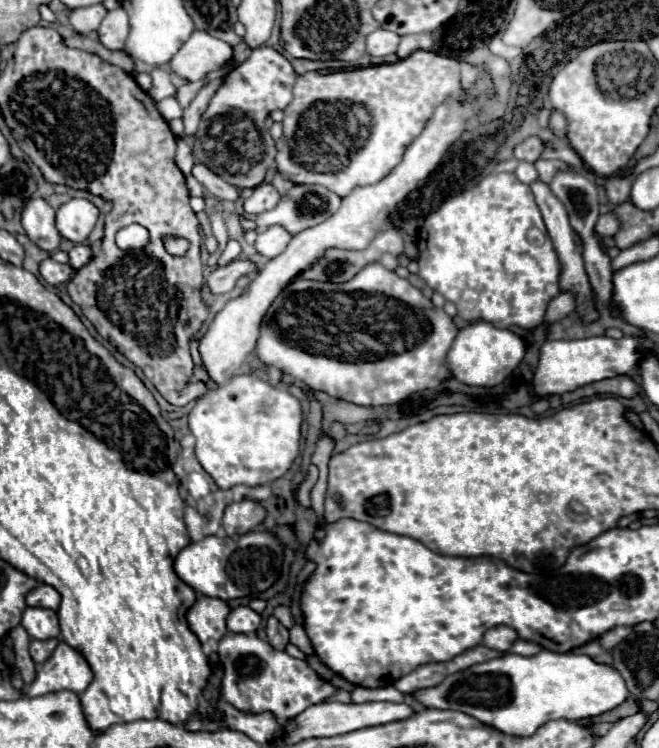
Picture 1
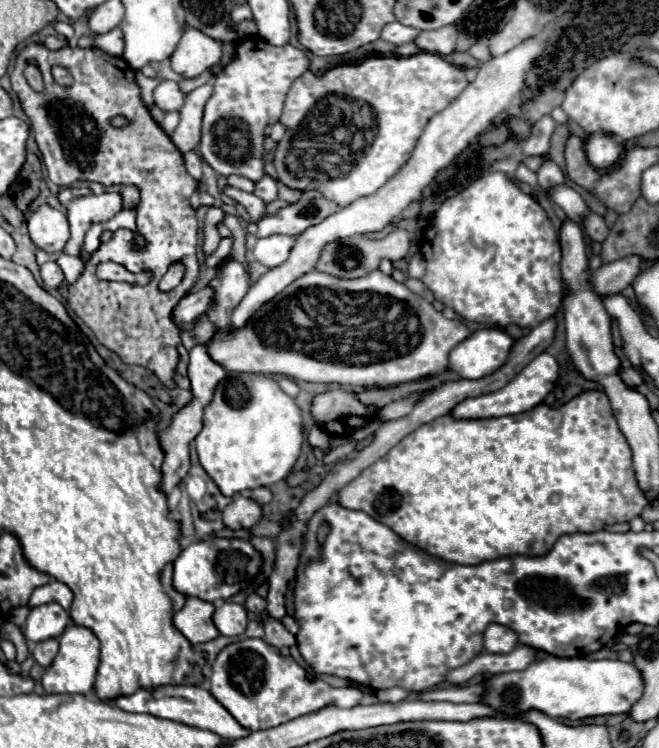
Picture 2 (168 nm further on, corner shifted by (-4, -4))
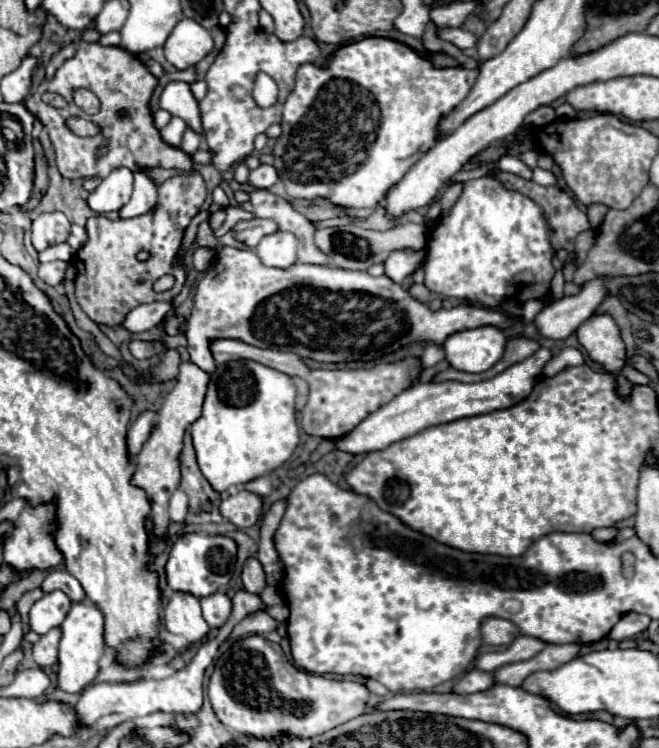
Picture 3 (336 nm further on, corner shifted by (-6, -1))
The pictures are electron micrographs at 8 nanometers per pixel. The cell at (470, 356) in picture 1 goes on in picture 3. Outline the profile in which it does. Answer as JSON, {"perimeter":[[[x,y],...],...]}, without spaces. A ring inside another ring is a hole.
{"perimeter":[[[492,325],[454,333],[444,341],[446,361],[466,373],[484,373],[494,367],[506,351],[506,335]]]}

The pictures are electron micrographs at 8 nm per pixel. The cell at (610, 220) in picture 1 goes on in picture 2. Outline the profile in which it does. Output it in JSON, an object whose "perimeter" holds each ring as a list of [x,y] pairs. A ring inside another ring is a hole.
{"perimeter":[[[592,212],[584,218],[582,228],[584,228],[586,236],[588,236],[590,240],[594,240],[594,242],[604,242],[606,236],[608,236],[608,228],[606,228],[606,224],[604,224],[604,218],[598,216],[598,214],[592,214]]]}

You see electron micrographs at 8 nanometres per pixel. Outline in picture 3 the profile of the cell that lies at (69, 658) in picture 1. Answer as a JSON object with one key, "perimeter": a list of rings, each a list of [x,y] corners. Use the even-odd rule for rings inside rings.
{"perimeter":[[[82,601],[72,605],[70,613],[66,615],[64,623],[60,625],[62,639],[60,639],[60,661],[58,661],[58,689],[66,693],[80,693],[86,685],[90,685],[98,675],[98,661],[104,653],[104,617],[96,605]]]}

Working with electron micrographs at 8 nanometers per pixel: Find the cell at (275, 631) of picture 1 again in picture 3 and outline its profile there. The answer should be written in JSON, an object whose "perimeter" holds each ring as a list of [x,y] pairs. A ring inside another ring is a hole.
{"perimeter":[[[256,557],[246,561],[244,571],[242,571],[242,581],[244,581],[244,589],[250,593],[260,593],[266,587],[264,571],[262,571],[262,565],[258,563]]]}

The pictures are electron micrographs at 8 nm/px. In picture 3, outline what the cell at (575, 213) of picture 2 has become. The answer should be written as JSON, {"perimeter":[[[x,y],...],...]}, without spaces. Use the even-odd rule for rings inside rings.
{"perimeter":[[[540,167],[534,169],[534,177],[532,179],[538,185],[556,185],[556,175],[552,171],[546,171],[546,169],[540,169]]]}

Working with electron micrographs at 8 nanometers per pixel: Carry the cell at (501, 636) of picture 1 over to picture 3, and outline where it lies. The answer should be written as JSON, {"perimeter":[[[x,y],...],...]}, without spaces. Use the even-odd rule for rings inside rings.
{"perimeter":[[[486,617],[482,621],[482,641],[486,645],[494,645],[494,647],[500,647],[500,645],[510,645],[518,635],[518,627],[508,621],[508,619],[498,619],[498,617]]]}

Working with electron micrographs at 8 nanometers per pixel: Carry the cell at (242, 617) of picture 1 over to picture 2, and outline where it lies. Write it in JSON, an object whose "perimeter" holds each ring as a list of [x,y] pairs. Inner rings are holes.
{"perimeter":[[[228,600],[216,604],[212,620],[222,636],[240,636],[248,624],[248,616],[246,616],[244,606],[228,602]]]}

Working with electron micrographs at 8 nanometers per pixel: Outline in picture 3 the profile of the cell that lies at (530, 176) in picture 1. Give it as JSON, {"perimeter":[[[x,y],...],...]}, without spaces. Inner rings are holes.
{"perimeter":[[[504,155],[500,161],[498,161],[500,169],[502,171],[508,171],[508,173],[514,173],[522,179],[532,179],[532,171],[530,167],[526,167],[518,157],[512,157],[512,155]]]}

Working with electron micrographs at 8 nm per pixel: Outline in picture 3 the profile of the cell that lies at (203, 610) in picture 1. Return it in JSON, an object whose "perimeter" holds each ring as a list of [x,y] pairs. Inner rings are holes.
{"perimeter":[[[190,593],[168,595],[164,609],[164,627],[170,633],[182,635],[190,643],[204,639],[210,631],[208,623],[202,617],[200,599]]]}

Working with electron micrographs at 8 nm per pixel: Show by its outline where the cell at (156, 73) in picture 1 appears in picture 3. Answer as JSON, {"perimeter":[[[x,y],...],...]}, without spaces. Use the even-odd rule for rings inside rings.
{"perimeter":[[[170,81],[170,83],[164,87],[162,95],[160,95],[160,107],[166,109],[166,111],[172,113],[172,115],[184,119],[186,125],[192,127],[194,131],[202,133],[198,103],[194,101],[194,95],[190,93],[190,85],[188,85],[188,83]]]}

